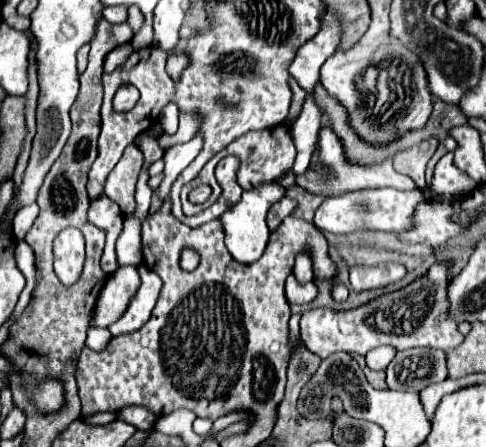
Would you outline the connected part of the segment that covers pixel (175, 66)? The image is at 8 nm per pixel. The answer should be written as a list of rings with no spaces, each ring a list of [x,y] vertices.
[[[174,55],[168,59],[168,73],[172,77],[180,77],[180,71],[186,67],[186,57],[184,55]]]

